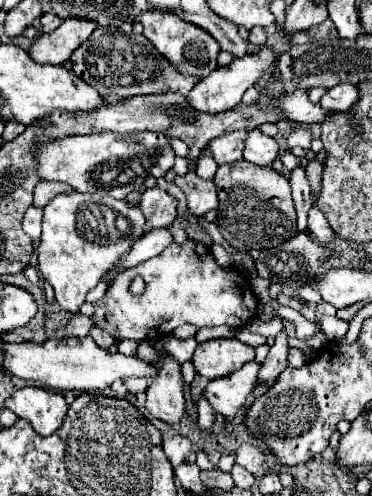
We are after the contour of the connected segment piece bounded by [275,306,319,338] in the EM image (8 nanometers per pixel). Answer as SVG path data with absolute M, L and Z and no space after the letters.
M281 306L281 308L277 308L275 310L275 316L283 316L283 318L289 318L293 324L295 324L295 328L297 328L297 338L305 338L305 336L311 336L311 334L315 334L317 330L319 330L319 326L315 324L315 322L309 322L309 320L305 320L297 310L293 310L293 308L287 308L287 306Z

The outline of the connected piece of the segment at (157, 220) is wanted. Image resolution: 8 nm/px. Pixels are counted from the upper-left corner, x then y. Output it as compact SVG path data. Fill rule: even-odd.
M149 188L141 196L141 212L145 216L145 230L167 228L177 216L177 200L161 188Z

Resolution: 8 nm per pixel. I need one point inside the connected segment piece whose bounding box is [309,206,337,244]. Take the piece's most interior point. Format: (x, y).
(318, 225)

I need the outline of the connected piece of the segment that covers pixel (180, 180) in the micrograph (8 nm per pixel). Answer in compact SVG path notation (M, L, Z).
M195 172L185 176L177 176L175 184L185 192L187 210L195 216L203 216L205 212L217 208L217 188L211 180L199 178Z

